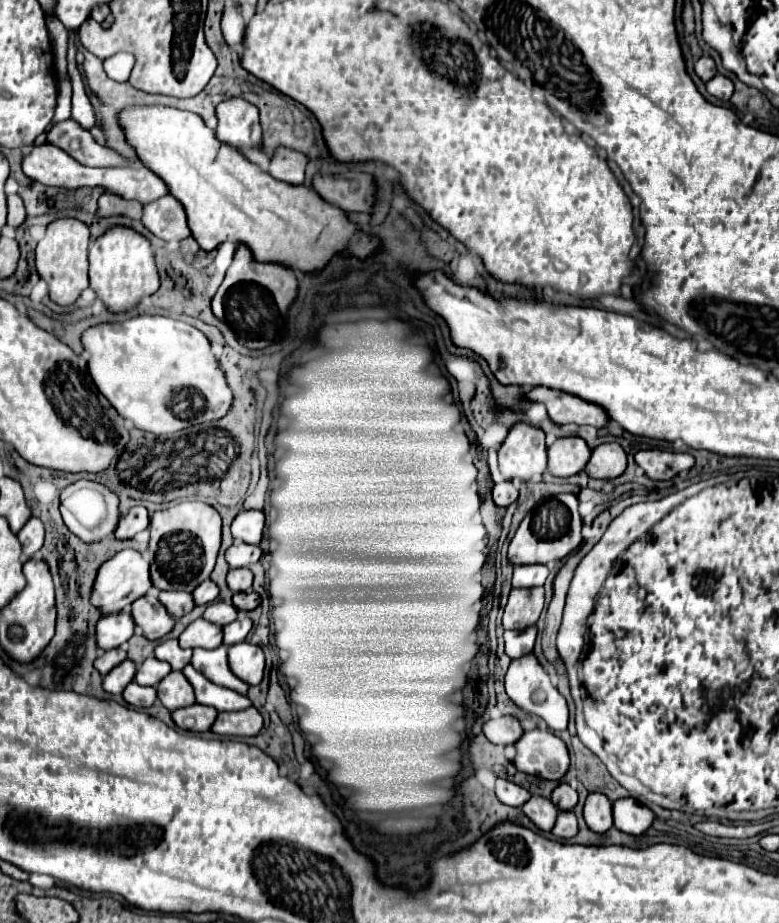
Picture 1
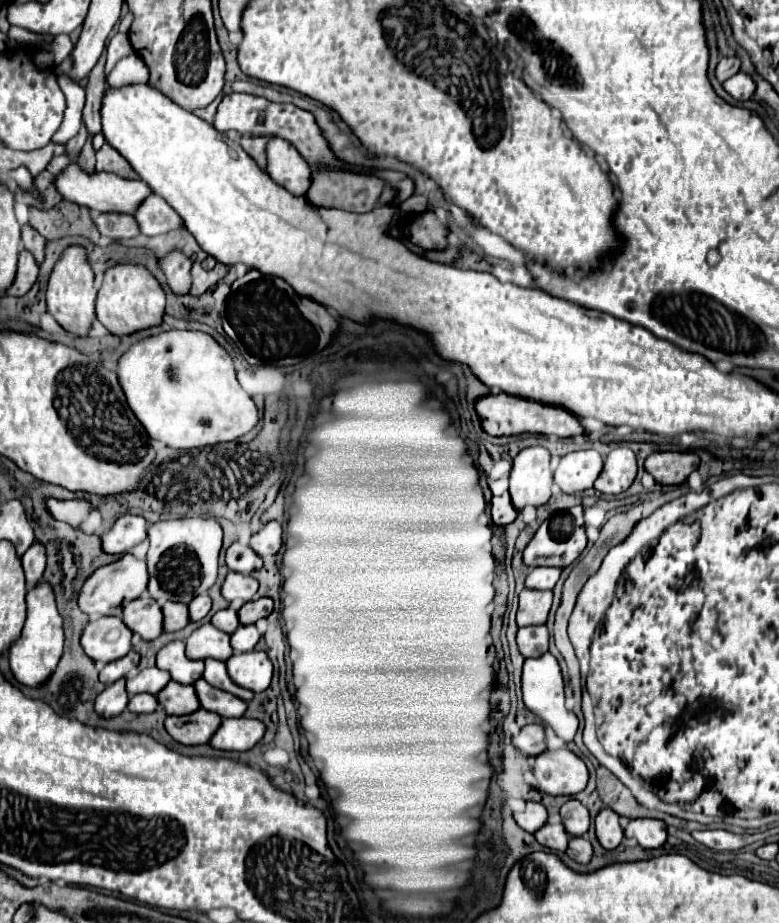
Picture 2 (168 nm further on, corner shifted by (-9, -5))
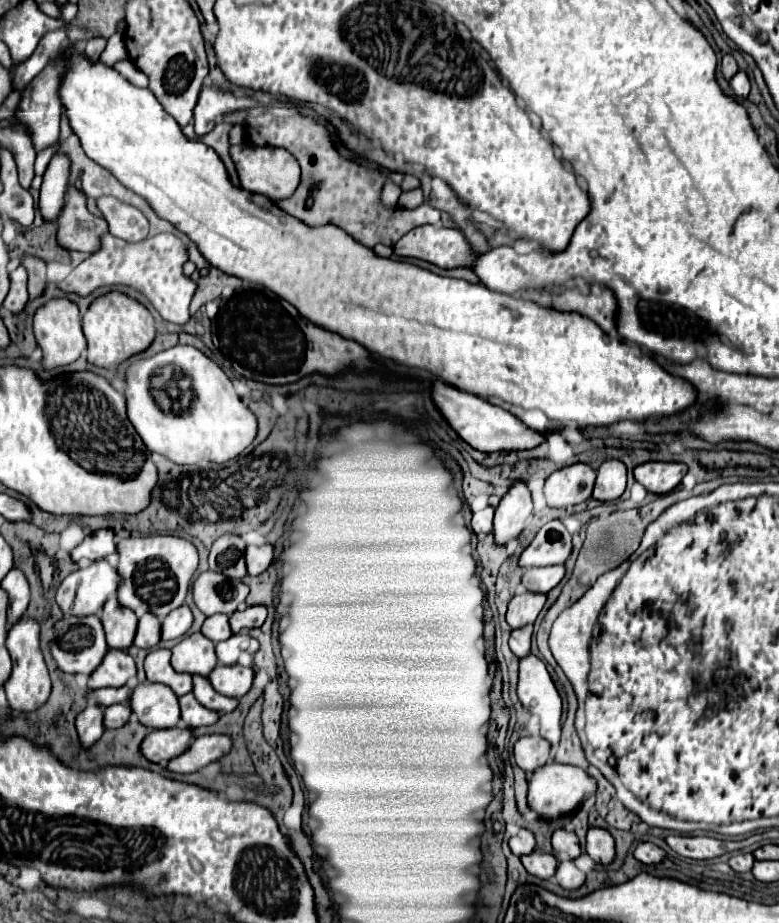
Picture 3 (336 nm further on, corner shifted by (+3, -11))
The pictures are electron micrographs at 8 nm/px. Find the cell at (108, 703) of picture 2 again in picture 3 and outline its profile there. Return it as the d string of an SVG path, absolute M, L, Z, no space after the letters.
M87 705L87 709L77 715L77 735L81 747L91 747L103 735L103 731L103 709Z

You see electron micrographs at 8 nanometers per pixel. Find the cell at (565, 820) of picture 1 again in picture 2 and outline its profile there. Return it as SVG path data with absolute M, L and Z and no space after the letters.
M569 837L569 847L567 847L567 855L571 855L575 861L579 863L587 863L591 859L591 843L587 837Z

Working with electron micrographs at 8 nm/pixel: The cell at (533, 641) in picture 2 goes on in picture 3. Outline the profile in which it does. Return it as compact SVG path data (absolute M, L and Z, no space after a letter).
M533 625L519 627L519 629L515 629L515 631L511 633L509 647L511 647L511 651L513 651L517 657L529 655L529 651L531 651L531 635L533 635Z

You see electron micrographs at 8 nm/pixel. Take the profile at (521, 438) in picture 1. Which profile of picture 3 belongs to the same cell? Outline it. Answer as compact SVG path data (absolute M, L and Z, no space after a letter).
M517 481L495 509L493 521L495 545L507 545L511 539L517 539L525 529L531 511L533 511L531 493L523 481Z

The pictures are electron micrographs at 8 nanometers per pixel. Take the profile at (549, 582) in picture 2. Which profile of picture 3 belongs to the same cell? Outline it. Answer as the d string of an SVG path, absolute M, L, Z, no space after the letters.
M553 565L553 567L533 567L525 569L523 575L523 587L527 591L541 591L549 593L555 585L559 585L565 577L565 565Z

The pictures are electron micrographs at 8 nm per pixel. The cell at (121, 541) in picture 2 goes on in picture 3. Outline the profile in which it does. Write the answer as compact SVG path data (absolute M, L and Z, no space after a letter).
M99 529L91 535L87 535L73 551L71 551L71 559L77 563L79 559L89 559L89 561L97 561L103 559L111 553L115 553L115 541L113 541L115 533L111 529Z

